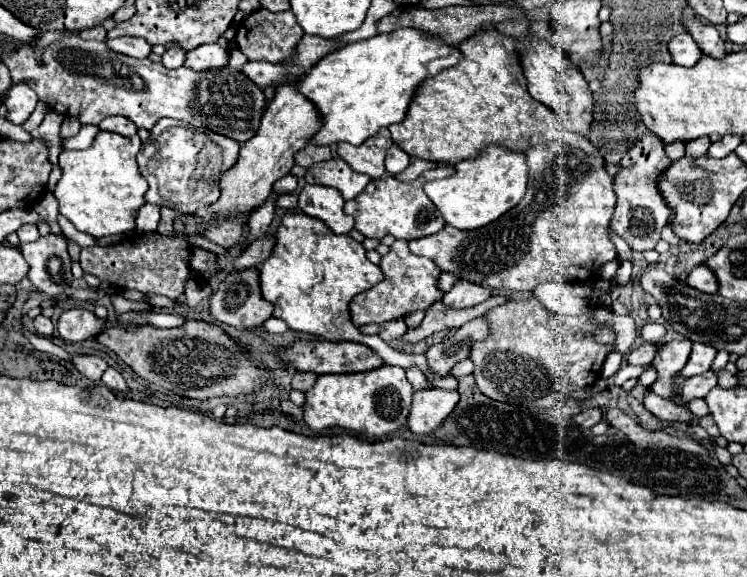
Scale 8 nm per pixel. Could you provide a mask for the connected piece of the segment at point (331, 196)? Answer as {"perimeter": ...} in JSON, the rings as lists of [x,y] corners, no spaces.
{"perimeter":[[[307,184],[299,194],[299,210],[307,216],[319,218],[335,234],[349,234],[353,230],[353,220],[343,212],[345,200],[335,192],[335,188],[311,186]]]}

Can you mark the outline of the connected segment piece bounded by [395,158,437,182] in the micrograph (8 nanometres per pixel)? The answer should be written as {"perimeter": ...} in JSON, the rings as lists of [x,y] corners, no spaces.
{"perimeter":[[[411,158],[411,164],[409,164],[403,172],[399,172],[395,178],[397,178],[397,180],[401,180],[401,182],[411,182],[411,180],[415,180],[421,172],[431,170],[431,168],[435,168],[435,166],[437,166],[435,162],[421,160],[421,158]]]}

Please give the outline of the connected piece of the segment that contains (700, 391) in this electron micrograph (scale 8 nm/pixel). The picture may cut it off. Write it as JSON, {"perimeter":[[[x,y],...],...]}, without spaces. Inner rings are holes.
{"perimeter":[[[705,372],[693,378],[687,378],[679,390],[679,398],[689,404],[695,398],[705,398],[705,394],[717,384],[717,376],[713,372]]]}

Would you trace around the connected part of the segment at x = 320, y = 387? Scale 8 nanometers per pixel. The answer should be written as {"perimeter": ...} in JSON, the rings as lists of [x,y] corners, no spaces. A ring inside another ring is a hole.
{"perimeter":[[[383,364],[375,370],[367,370],[359,374],[357,372],[355,374],[321,374],[317,376],[315,386],[305,392],[305,404],[303,404],[305,422],[311,430],[317,430],[317,432],[329,426],[339,426],[339,428],[353,430],[353,432],[367,434],[367,436],[383,436],[383,434],[395,432],[401,426],[405,426],[407,414],[411,408],[411,394],[413,394],[413,388],[405,378],[405,370],[399,366]]]}

